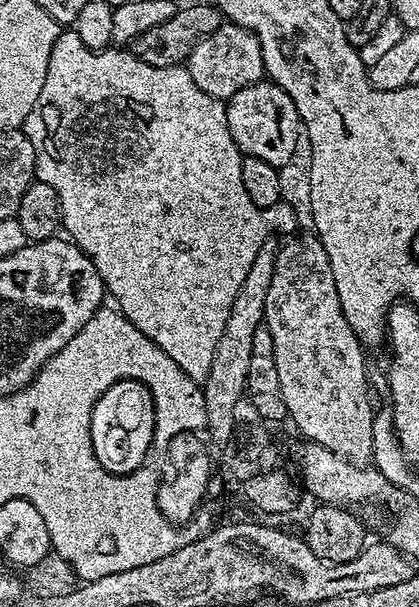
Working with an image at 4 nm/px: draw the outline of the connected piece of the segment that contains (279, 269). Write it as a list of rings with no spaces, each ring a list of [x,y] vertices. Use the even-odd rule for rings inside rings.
[[[308,233],[308,235],[299,235],[296,234],[294,237],[296,239],[291,239],[286,244],[285,242],[280,246],[279,251],[276,253],[276,265],[273,266],[273,279],[270,282],[269,293],[266,294],[265,298],[265,309],[263,323],[269,329],[269,333],[273,337],[273,357],[277,361],[277,381],[281,381],[281,397],[285,397],[285,409],[287,410],[287,419],[290,422],[295,422],[295,427],[300,431],[304,436],[304,440],[316,443],[321,445],[325,449],[329,449],[333,453],[337,453],[341,457],[345,457],[351,463],[357,463],[360,465],[367,465],[372,462],[371,454],[375,451],[375,411],[371,408],[371,395],[367,392],[367,359],[363,354],[365,354],[365,348],[362,343],[359,342],[357,333],[353,333],[352,327],[349,326],[349,321],[345,321],[345,313],[341,309],[341,297],[337,297],[337,281],[333,281],[333,265],[329,265],[329,253],[325,253],[325,245],[321,245],[318,235],[314,233]]]

